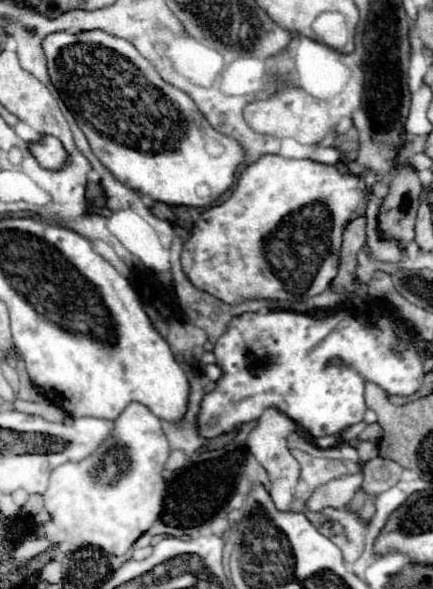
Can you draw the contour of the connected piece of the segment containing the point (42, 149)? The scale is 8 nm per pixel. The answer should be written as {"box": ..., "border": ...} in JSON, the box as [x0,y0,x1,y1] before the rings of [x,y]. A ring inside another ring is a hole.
{"box":[30,135,68,171],"border":[[[46,135],[42,141],[32,143],[30,151],[38,159],[38,163],[46,169],[56,171],[56,169],[64,169],[64,165],[68,165],[68,151],[56,137]]]}

